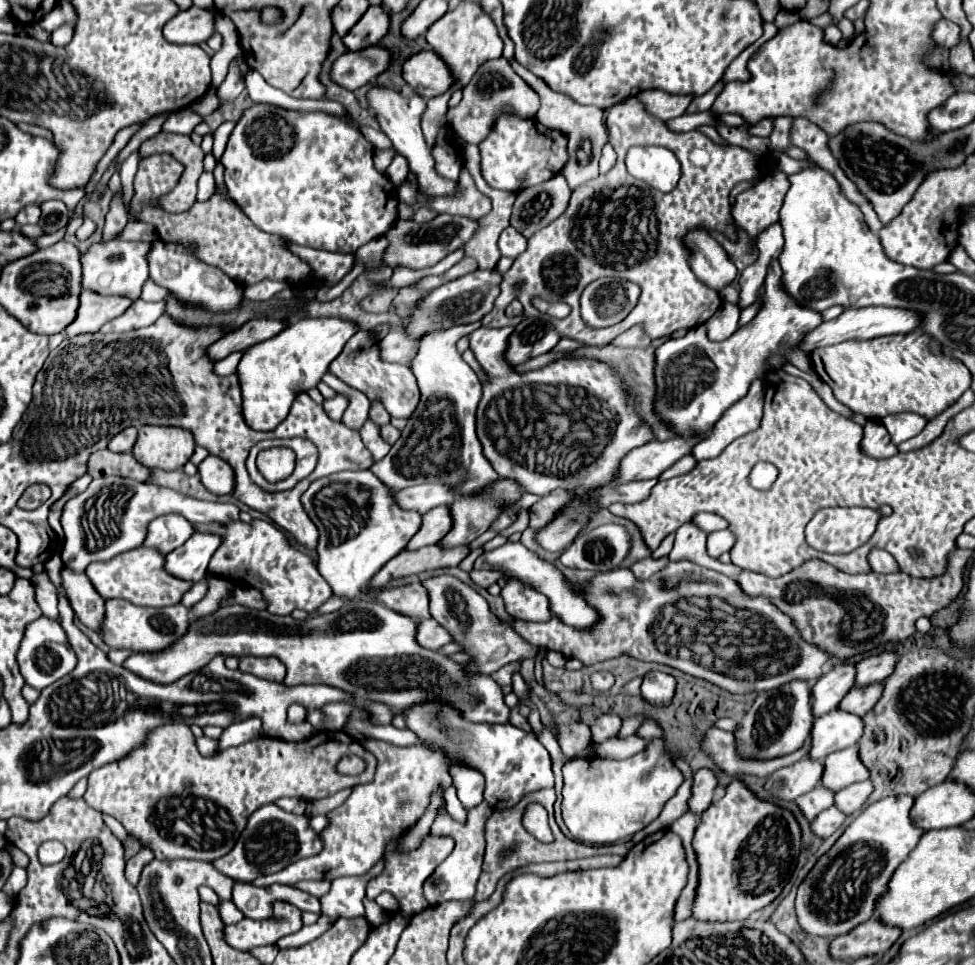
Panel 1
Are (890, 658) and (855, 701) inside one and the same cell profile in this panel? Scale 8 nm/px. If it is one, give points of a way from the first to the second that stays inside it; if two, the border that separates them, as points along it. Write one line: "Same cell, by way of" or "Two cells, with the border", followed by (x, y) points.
Two cells, with the border (853, 688), (867, 687), (868, 685), (874, 683), (882, 684)

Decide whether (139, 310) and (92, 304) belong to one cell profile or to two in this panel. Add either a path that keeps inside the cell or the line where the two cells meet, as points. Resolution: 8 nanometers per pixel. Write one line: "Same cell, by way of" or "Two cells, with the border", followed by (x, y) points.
Two cells, with the border (99, 332), (108, 321), (119, 317), (126, 309), (129, 309), (131, 302)

